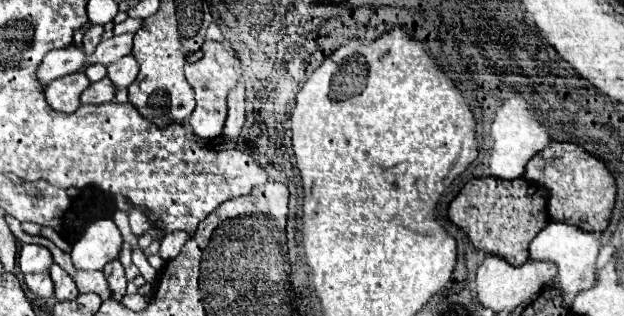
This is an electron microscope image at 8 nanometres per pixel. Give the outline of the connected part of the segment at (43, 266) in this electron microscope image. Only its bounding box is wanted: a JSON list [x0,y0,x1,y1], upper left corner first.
[20,244,52,274]

